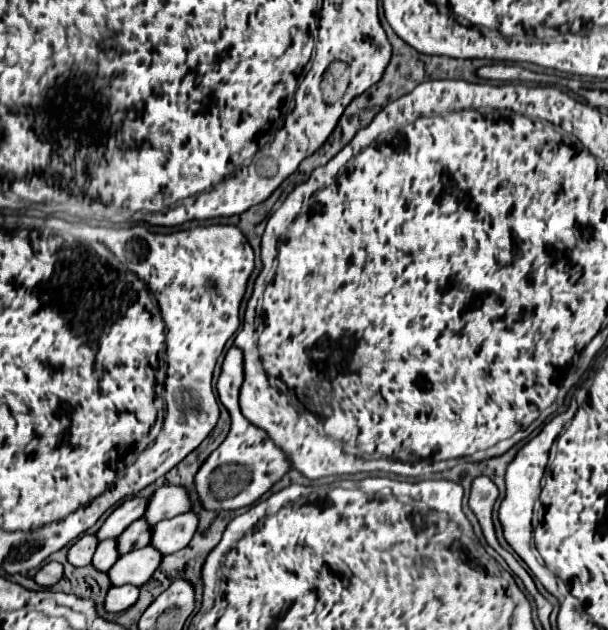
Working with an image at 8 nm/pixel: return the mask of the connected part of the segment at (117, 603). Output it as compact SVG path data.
M119 586L119 588L111 588L105 596L105 610L107 612L123 612L125 608L129 608L139 596L139 588L137 586Z

